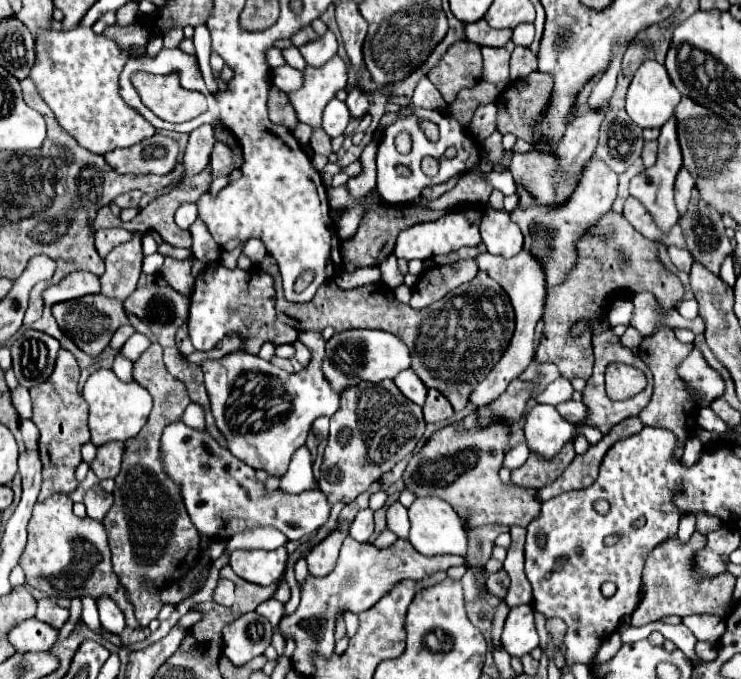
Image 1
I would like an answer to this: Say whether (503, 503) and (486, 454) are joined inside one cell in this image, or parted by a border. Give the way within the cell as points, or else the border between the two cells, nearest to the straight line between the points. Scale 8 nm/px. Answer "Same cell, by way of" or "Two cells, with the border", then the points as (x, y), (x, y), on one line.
Same cell, by way of (491, 479)

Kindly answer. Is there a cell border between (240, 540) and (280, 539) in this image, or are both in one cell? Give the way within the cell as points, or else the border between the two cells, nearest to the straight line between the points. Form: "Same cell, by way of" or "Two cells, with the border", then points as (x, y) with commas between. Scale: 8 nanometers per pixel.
Same cell, by way of (260, 538)

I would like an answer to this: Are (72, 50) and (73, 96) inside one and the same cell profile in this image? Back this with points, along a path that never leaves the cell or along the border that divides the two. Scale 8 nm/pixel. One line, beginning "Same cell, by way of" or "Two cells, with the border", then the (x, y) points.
Same cell, by way of (87, 68), (79, 91)

